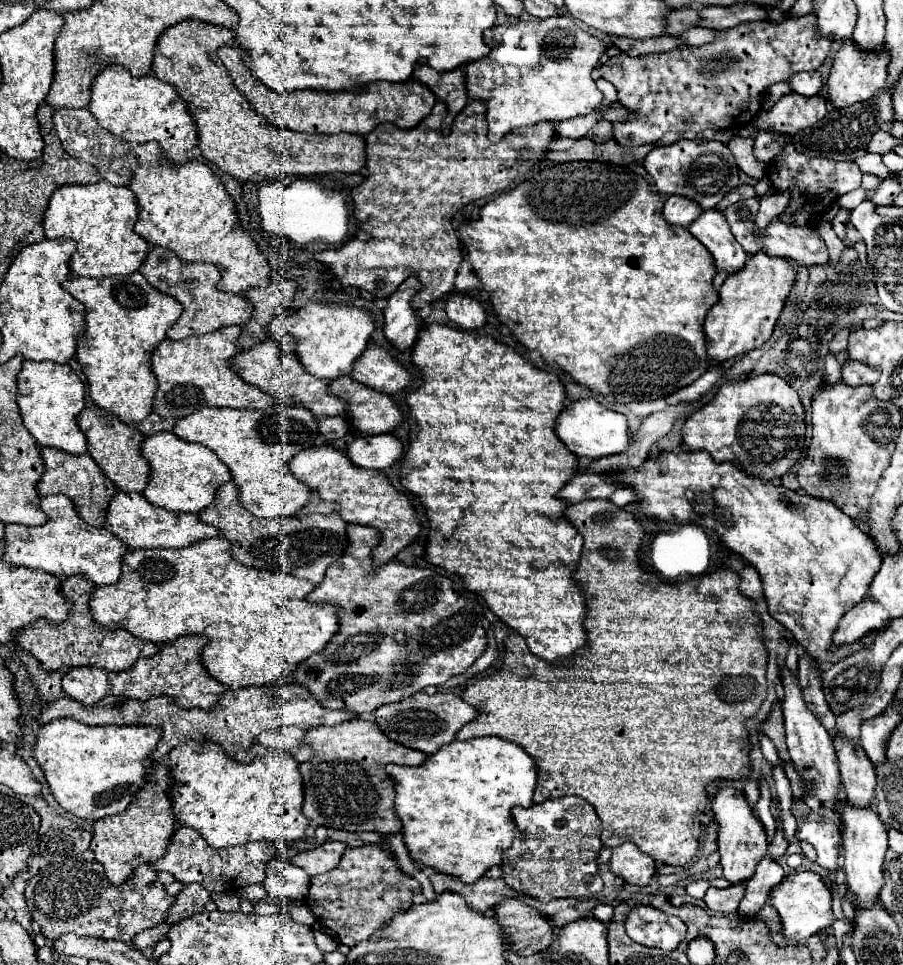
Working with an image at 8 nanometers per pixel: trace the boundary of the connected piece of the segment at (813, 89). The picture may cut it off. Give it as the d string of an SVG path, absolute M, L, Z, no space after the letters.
M810 71L810 73L796 73L794 77L790 77L788 81L792 85L792 89L804 97L814 97L820 93L824 81L820 77L818 71Z

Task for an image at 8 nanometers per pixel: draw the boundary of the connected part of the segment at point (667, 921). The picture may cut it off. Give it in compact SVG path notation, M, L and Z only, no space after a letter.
M638 907L626 919L626 933L632 941L644 947L678 949L686 937L686 927L678 917L666 915L658 909Z

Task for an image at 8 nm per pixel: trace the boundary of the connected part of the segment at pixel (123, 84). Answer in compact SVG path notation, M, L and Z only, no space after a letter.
M108 65L94 77L90 91L88 111L98 119L102 129L128 143L156 141L164 155L174 163L190 161L188 151L196 149L198 145L196 125L174 85L156 77L134 79L122 65Z

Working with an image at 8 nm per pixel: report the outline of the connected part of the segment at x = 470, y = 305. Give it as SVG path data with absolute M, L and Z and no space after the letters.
M450 295L446 301L446 315L452 323L466 331L474 331L486 323L484 307L468 295Z

